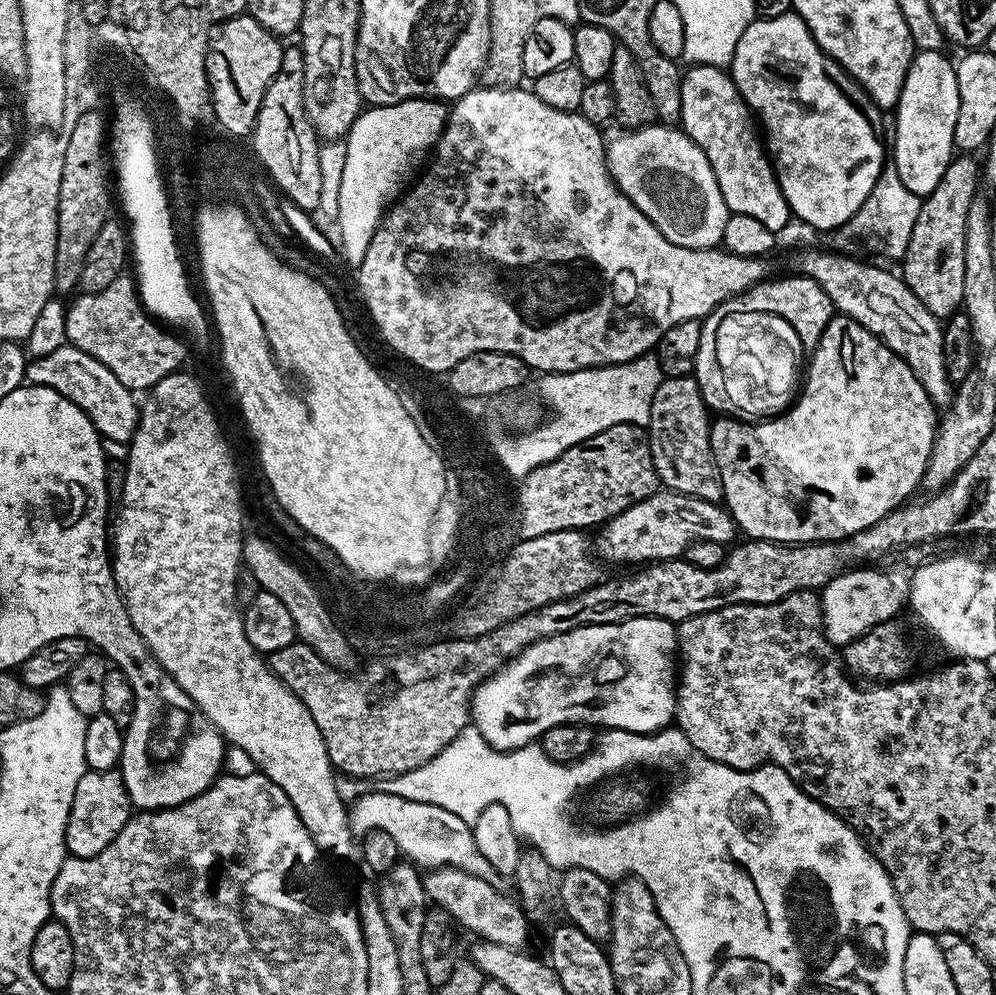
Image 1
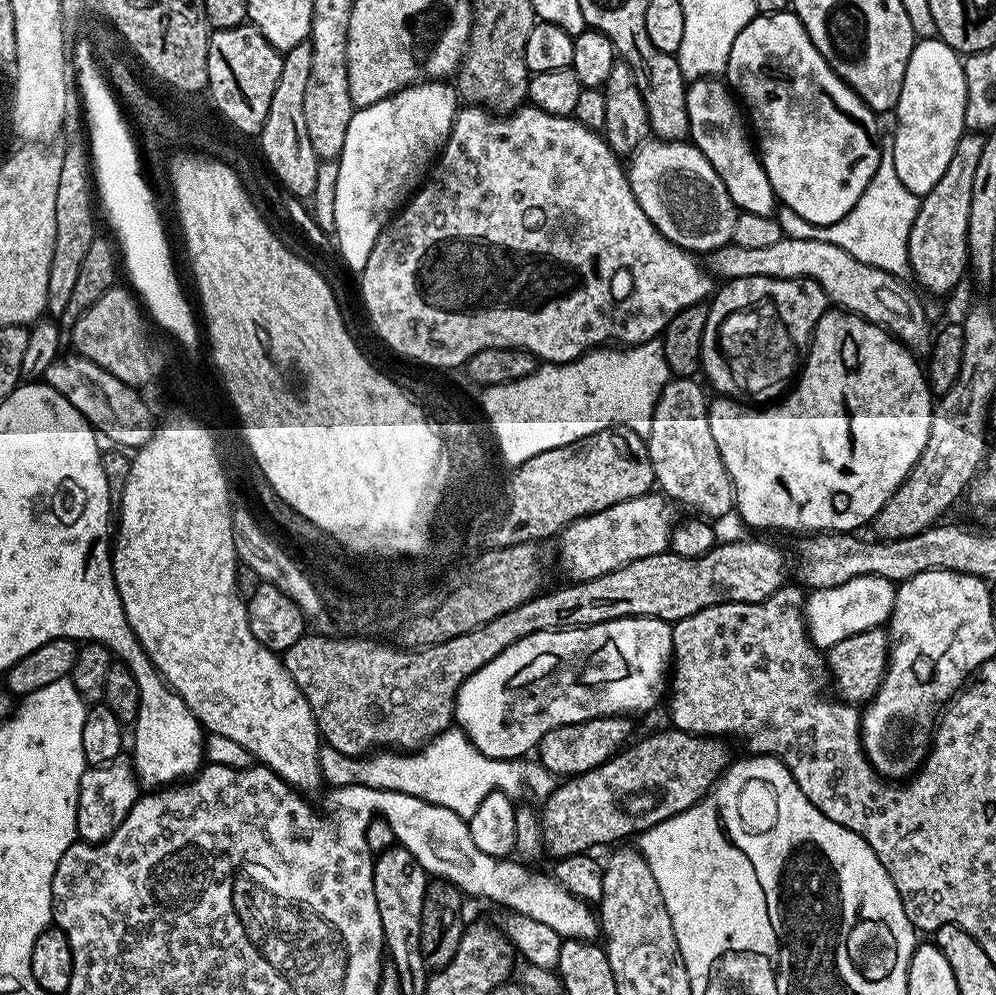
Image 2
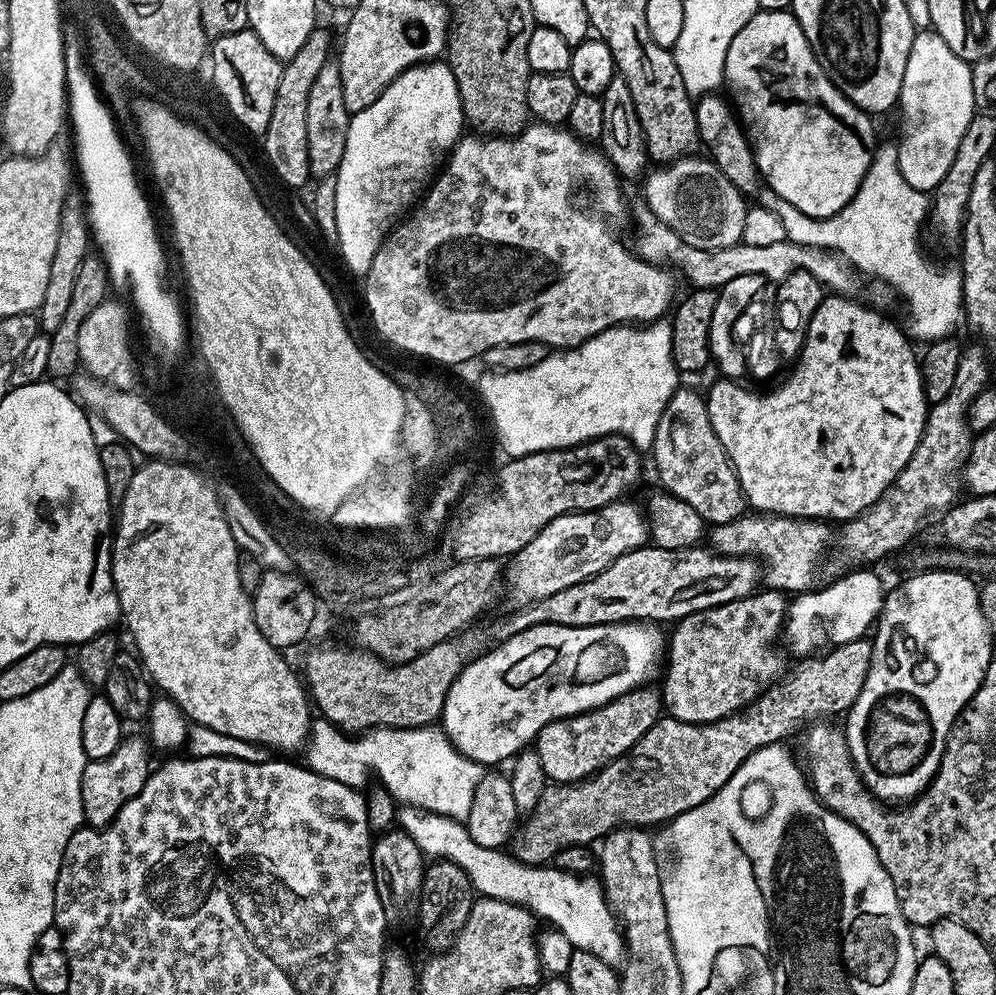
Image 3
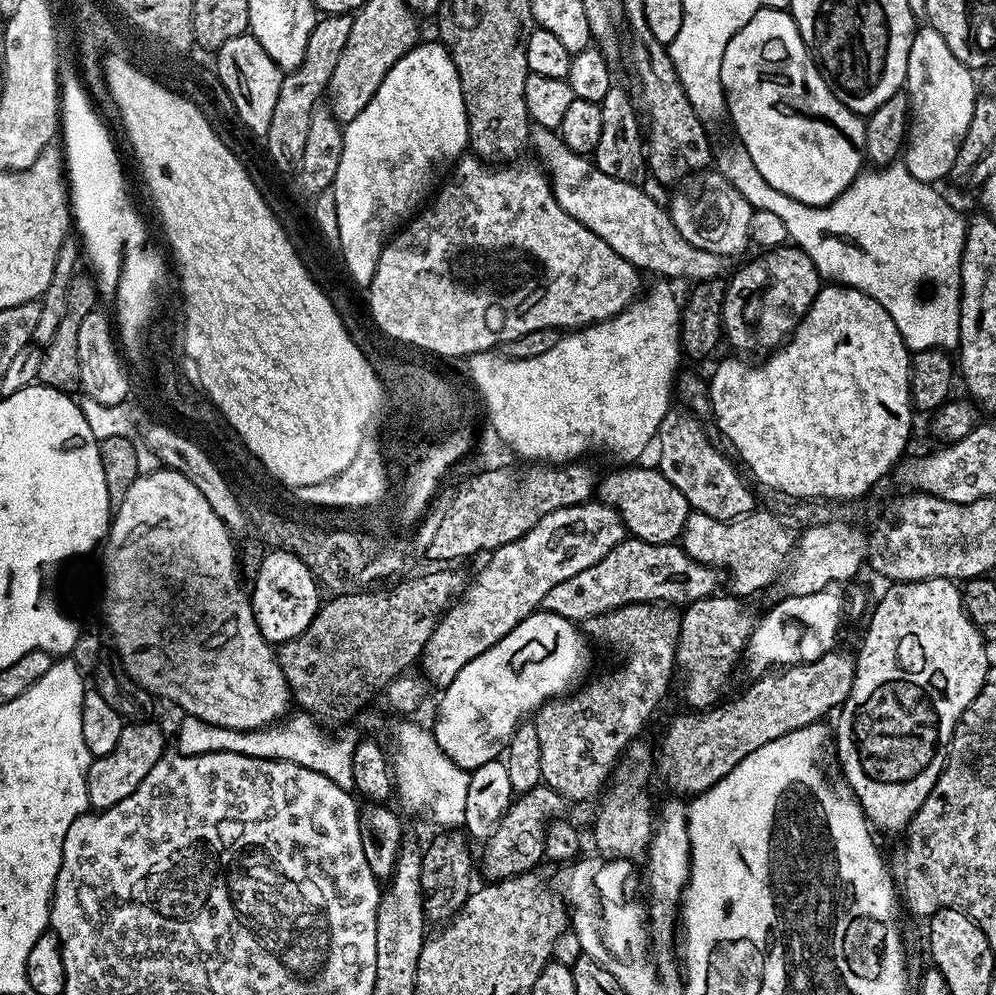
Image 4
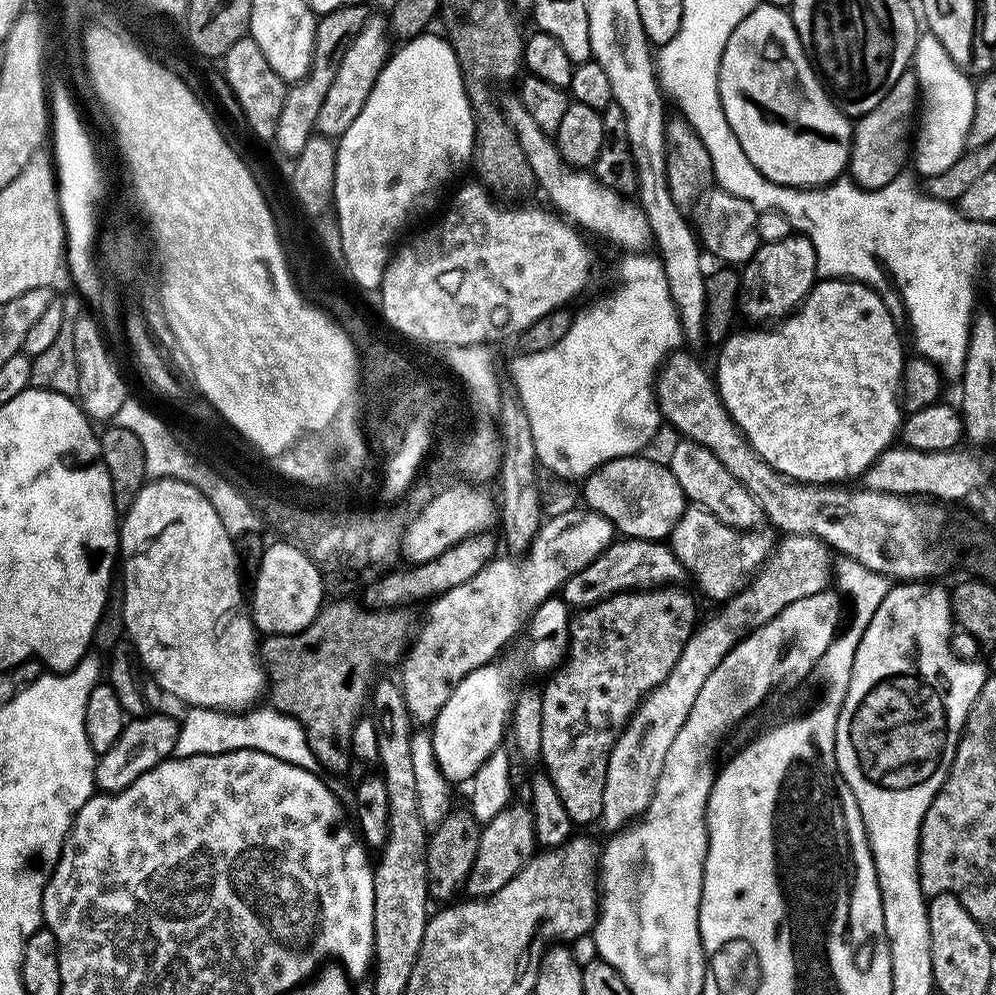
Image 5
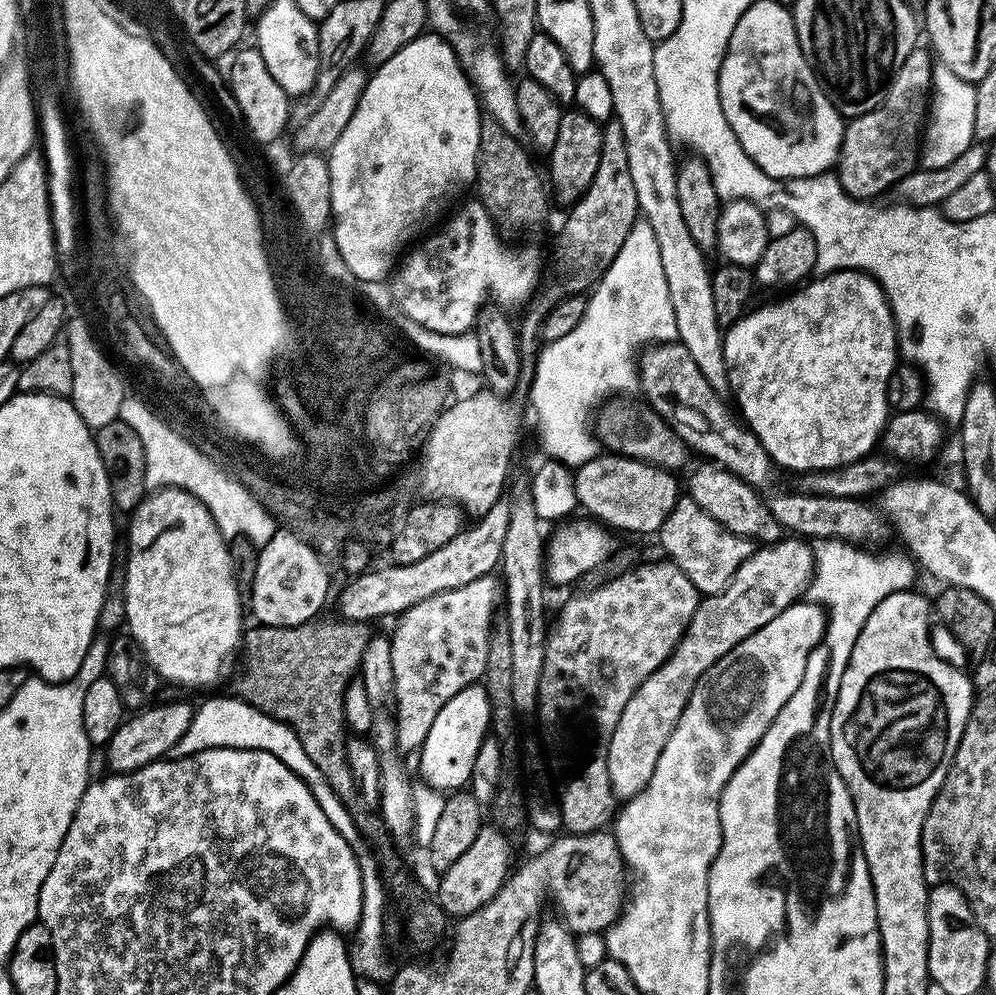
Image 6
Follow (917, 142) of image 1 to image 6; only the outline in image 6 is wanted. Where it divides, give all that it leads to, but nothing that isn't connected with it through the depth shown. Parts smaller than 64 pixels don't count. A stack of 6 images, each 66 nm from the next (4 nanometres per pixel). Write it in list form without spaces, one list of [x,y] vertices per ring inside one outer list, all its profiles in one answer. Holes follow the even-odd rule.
[[[937,63],[932,70],[932,90],[930,107],[926,113],[926,123],[922,129],[919,163],[925,168],[946,166],[958,158],[974,142],[974,98],[976,84],[958,78],[954,70],[944,63]]]

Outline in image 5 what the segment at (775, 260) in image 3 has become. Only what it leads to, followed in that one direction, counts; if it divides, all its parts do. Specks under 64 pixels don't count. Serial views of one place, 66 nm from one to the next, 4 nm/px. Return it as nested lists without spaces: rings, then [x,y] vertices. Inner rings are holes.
[[[519,95],[503,97],[502,107],[504,117],[510,122],[512,129],[518,134],[518,143],[526,153],[526,162],[530,162],[530,170],[534,170],[534,178],[538,188],[544,191],[547,203],[559,215],[567,218],[573,225],[581,229],[596,232],[628,252],[642,252],[652,242],[652,232],[649,220],[635,199],[625,198],[621,193],[608,188],[591,171],[573,168],[563,158],[558,150],[555,139],[522,106]]]

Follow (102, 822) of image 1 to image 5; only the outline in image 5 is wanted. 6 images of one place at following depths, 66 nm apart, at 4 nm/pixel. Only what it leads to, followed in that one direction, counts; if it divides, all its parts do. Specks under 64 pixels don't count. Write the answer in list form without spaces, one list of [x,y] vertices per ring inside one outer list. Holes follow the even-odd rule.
[[[153,714],[129,719],[124,725],[122,734],[110,750],[99,753],[96,761],[96,788],[101,793],[121,792],[130,786],[142,774],[146,774],[163,760],[169,759],[175,753],[180,725],[168,716]]]

